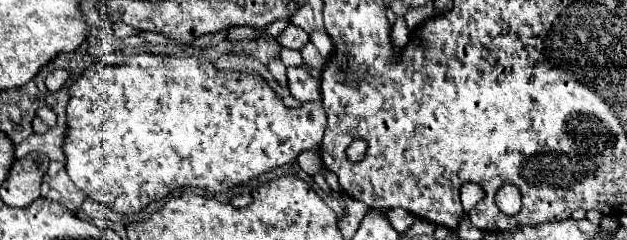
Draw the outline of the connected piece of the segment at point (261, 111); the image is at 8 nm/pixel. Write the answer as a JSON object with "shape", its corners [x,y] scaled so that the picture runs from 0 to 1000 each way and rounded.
{"shape":[[[215,229],[209,238],[209,254],[203,271],[193,279],[145,279],[139,288],[116,354],[113,354],[113,413],[107,438],[107,521],[110,546],[104,563],[104,654],[107,654],[107,721],[113,738],[113,754],[136,796],[136,813],[148,821],[155,846],[161,846],[164,863],[183,879],[183,888],[196,888],[196,896],[209,896],[219,888],[225,871],[231,871],[241,838],[254,838],[260,821],[270,813],[273,788],[282,779],[317,779],[327,788],[333,804],[356,804],[365,796],[372,771],[381,763],[394,763],[397,746],[455,688],[455,679],[467,679],[477,638],[490,629],[490,621],[509,621],[512,613],[512,579],[515,579],[515,546],[518,546],[518,513],[522,513],[522,479],[515,454],[512,421],[499,421],[490,429],[486,446],[477,446],[474,463],[455,446],[448,429],[448,413],[442,404],[442,388],[413,321],[404,313],[391,313],[391,304],[349,304],[343,296],[340,271],[321,263],[311,238],[263,238],[263,229]]]}

